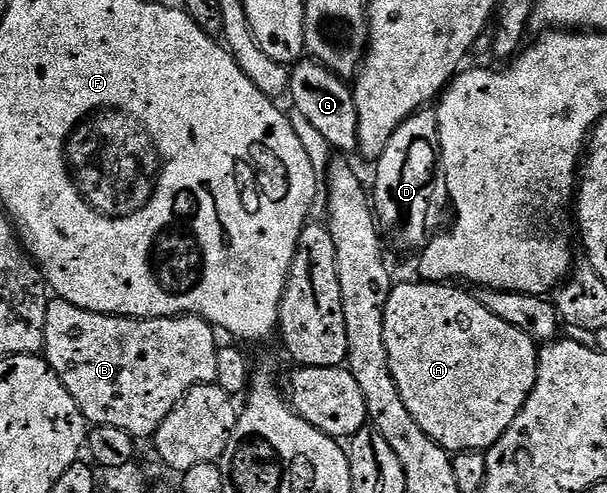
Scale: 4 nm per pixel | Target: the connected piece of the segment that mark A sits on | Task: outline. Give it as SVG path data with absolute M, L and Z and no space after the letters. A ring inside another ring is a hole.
M448 282L397 283L386 302L384 333L390 374L406 410L448 453L484 452L506 434L536 384L538 344L498 314L490 314L475 295Z

